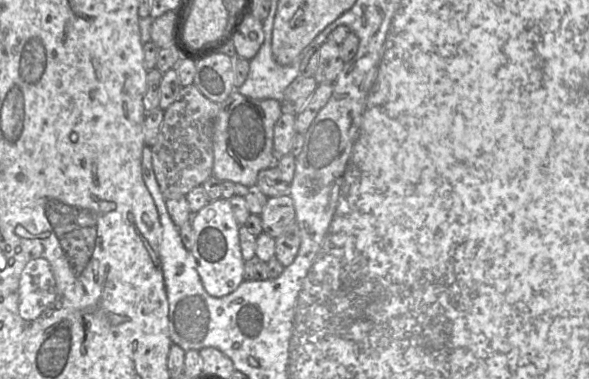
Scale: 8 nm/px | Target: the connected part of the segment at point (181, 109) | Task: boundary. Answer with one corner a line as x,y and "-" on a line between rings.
194,85
183,86
176,100
164,110
164,119
156,143
151,146
154,174
165,199
186,196
213,175
213,133
219,104
208,99

